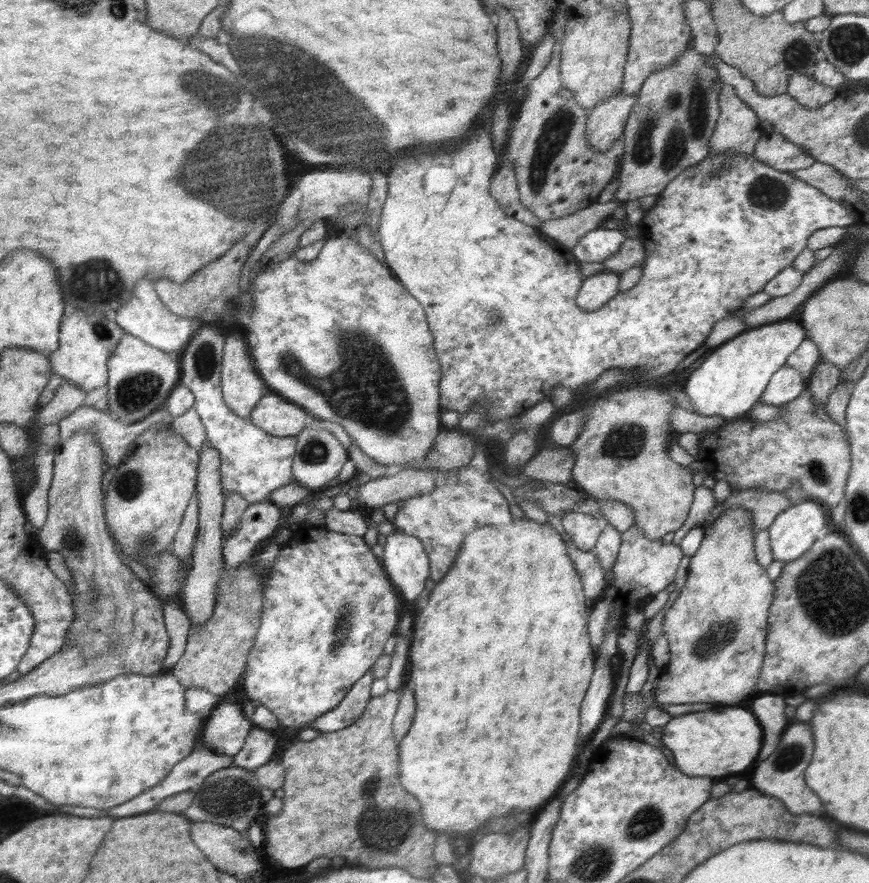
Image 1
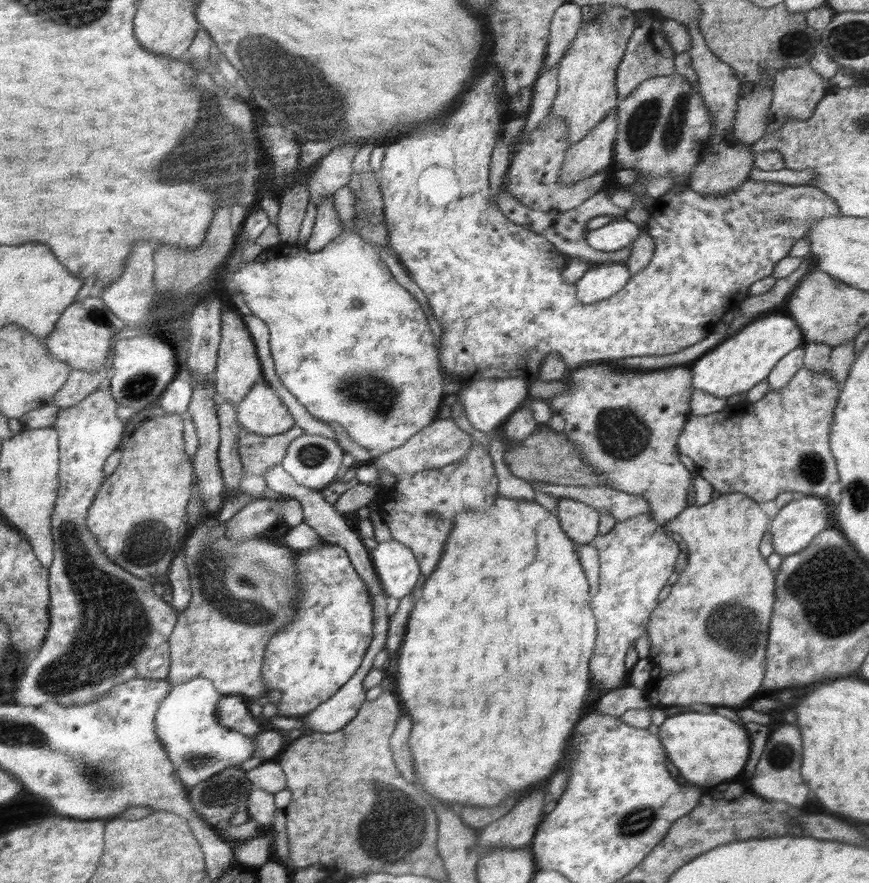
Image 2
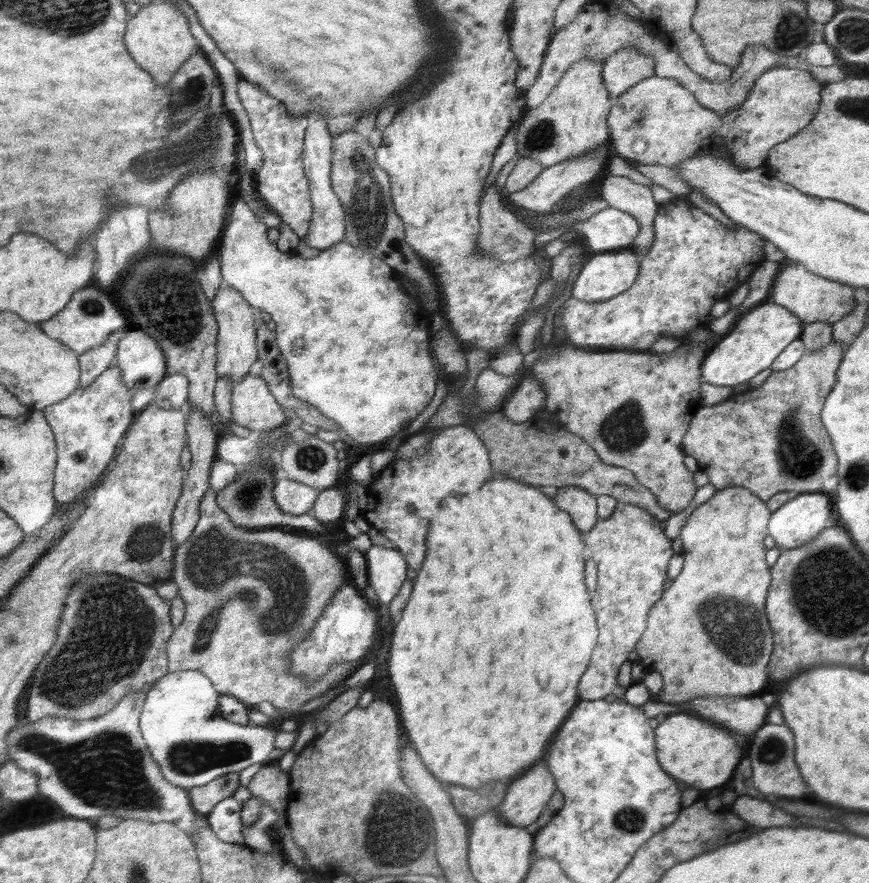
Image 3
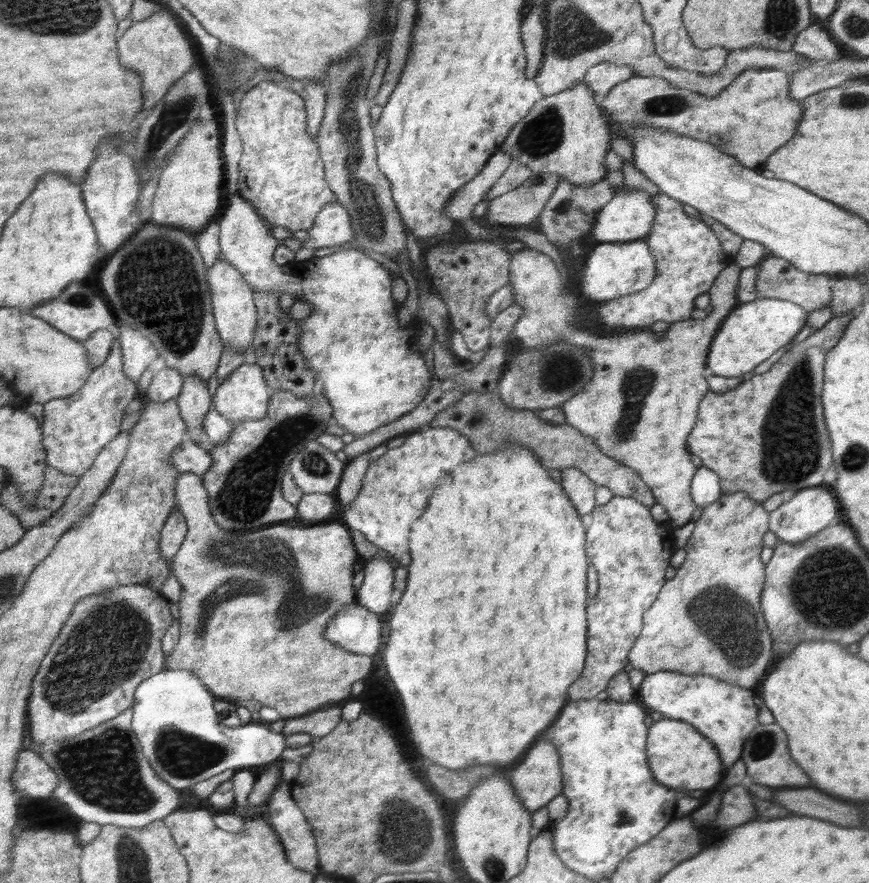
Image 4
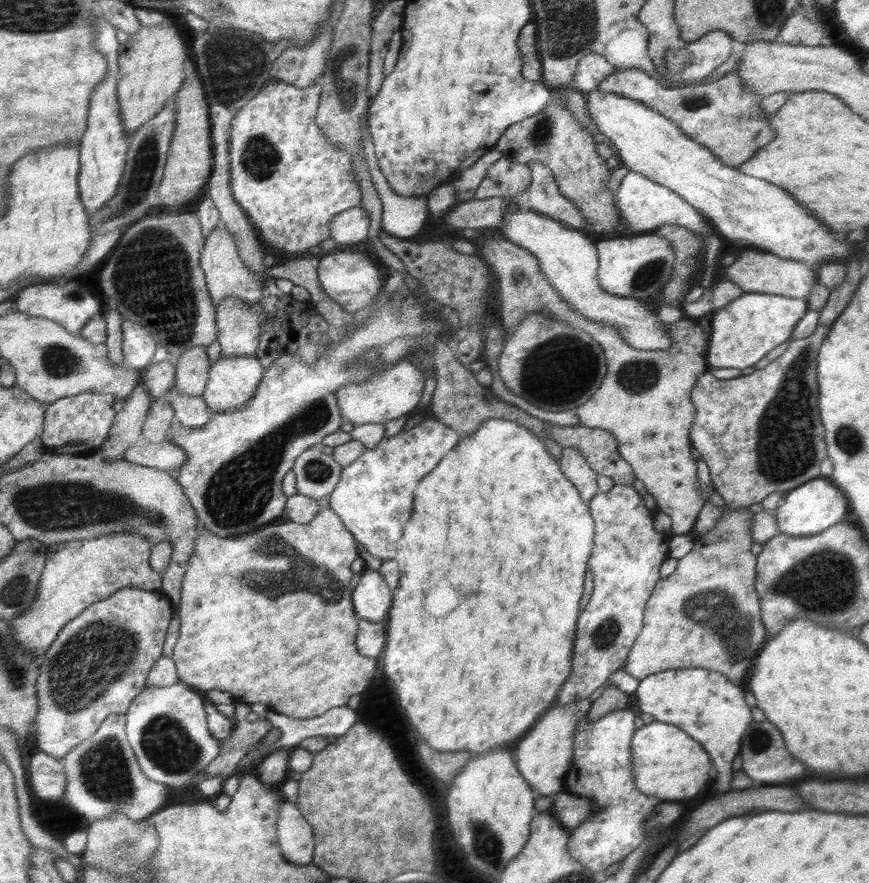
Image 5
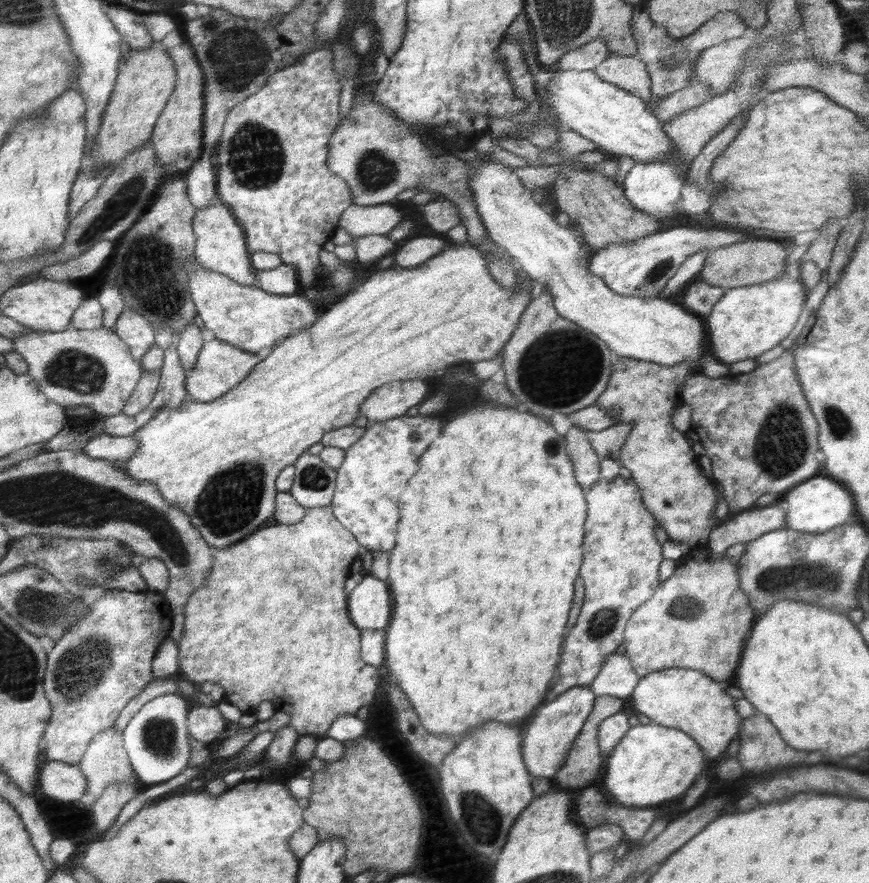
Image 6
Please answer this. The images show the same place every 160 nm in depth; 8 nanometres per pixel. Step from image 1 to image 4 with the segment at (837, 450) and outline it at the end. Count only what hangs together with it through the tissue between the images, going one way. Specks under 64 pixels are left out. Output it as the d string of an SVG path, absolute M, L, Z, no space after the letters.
M852 313L833 316L819 331L814 331L805 341L786 351L767 372L755 374L730 391L716 393L709 390L704 395L699 404L696 424L687 438L687 446L691 454L700 457L704 467L716 472L721 495L744 492L756 503L762 503L772 495L787 490L796 492L824 485L824 473L832 464L830 436L821 401L824 363L827 352L839 343L853 317Z

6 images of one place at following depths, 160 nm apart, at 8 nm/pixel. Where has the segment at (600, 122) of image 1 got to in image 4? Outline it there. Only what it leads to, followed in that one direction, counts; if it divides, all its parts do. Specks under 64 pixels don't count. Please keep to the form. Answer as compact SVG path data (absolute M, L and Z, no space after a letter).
M532 171L528 180L518 188L494 197L488 203L488 209L484 214L486 222L525 226L536 221L542 207L560 181L561 176L553 172Z

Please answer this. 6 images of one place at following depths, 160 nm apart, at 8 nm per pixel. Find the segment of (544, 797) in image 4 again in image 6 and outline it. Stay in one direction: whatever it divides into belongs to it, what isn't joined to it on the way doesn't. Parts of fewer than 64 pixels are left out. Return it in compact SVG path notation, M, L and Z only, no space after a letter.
M572 687L540 707L536 718L530 721L521 748L522 760L532 778L540 776L554 780L554 776L565 763L572 743L592 712L596 699L597 696L590 687Z

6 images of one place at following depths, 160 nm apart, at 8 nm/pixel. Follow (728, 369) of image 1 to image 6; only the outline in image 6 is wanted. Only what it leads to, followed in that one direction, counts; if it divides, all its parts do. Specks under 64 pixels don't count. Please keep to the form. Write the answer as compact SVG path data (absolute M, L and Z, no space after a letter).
M794 245L788 250L785 263L788 272L762 284L727 289L722 298L712 307L708 314L709 334L707 342L714 350L715 358L727 365L748 358L756 359L790 334L798 317L804 308L808 291L796 273L800 258L805 253L806 246Z

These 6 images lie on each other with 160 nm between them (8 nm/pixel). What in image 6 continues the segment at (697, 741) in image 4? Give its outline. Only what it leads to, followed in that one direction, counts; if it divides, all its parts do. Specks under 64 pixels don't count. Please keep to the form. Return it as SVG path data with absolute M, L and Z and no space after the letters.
M651 722L649 724L637 724L636 726L630 727L628 729L628 732L622 738L619 740L619 743L616 744L614 748L614 752L612 752L611 757L607 758L607 763L605 764L606 767L606 774L604 774L604 784L602 784L602 789L604 790L604 794L610 801L614 804L619 804L620 806L626 806L626 807L655 807L660 806L664 801L670 800L670 799L682 799L683 796L680 796L678 798L678 794L682 794L682 792L686 792L688 788L692 787L693 783L695 782L696 777L704 771L702 768L704 768L704 760L706 759L705 754L703 753L703 750L699 747L699 744L691 737L688 736L685 732L682 732L681 730L678 730L677 728L668 728L665 726L662 726L661 724Z

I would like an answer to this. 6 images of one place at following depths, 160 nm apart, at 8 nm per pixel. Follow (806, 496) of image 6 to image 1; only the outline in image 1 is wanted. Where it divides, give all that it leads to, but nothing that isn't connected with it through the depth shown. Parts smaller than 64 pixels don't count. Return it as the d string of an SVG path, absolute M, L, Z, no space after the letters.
M805 499L801 500L800 504L792 505L792 508L784 510L767 528L774 560L781 560L787 563L799 559L826 532L825 526L826 516L822 511L821 505L816 504L816 502Z

